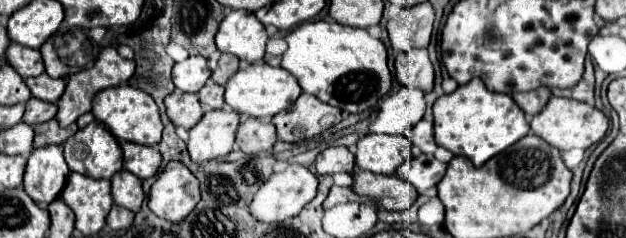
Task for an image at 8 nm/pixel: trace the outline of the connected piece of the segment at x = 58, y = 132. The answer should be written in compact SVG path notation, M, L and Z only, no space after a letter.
M52 119L48 123L40 123L40 125L34 127L34 133L36 133L34 135L34 149L46 147L46 145L62 145L76 131L78 131L78 125L76 123L72 123L66 129L62 129L56 119Z

